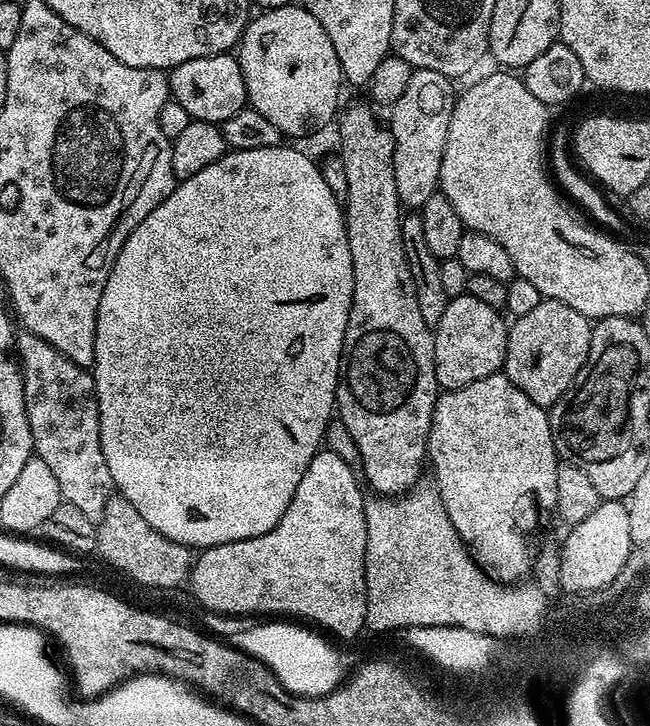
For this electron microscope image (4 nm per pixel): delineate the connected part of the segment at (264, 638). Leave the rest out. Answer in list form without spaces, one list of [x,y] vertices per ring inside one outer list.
[[[258,622],[254,628],[232,636],[230,642],[233,647],[267,665],[283,687],[293,695],[324,696],[339,687],[348,674],[343,654],[320,635],[306,629],[309,627],[286,622]]]

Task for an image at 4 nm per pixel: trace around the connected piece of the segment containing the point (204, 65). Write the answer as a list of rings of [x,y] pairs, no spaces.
[[[235,55],[190,58],[190,62],[182,62],[171,68],[167,77],[171,99],[176,100],[178,106],[183,106],[186,114],[190,114],[194,120],[219,126],[226,122],[226,118],[234,118],[234,114],[238,114],[238,110],[248,104],[246,82],[240,61]]]

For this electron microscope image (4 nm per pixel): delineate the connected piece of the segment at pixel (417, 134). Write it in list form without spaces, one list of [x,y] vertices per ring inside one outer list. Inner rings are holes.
[[[417,68],[412,73],[402,98],[391,105],[392,124],[390,131],[394,142],[394,182],[398,186],[398,198],[401,205],[408,210],[419,210],[432,196],[437,195],[440,187],[442,154],[446,150],[446,138],[450,130],[450,114],[456,105],[457,89],[452,89],[453,81],[436,70]]]

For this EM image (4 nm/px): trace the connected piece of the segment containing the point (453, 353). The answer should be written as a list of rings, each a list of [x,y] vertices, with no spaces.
[[[470,295],[453,296],[442,314],[442,322],[434,330],[434,366],[436,383],[441,389],[461,388],[470,382],[495,376],[503,369],[508,349],[509,325],[497,309],[478,302]]]

